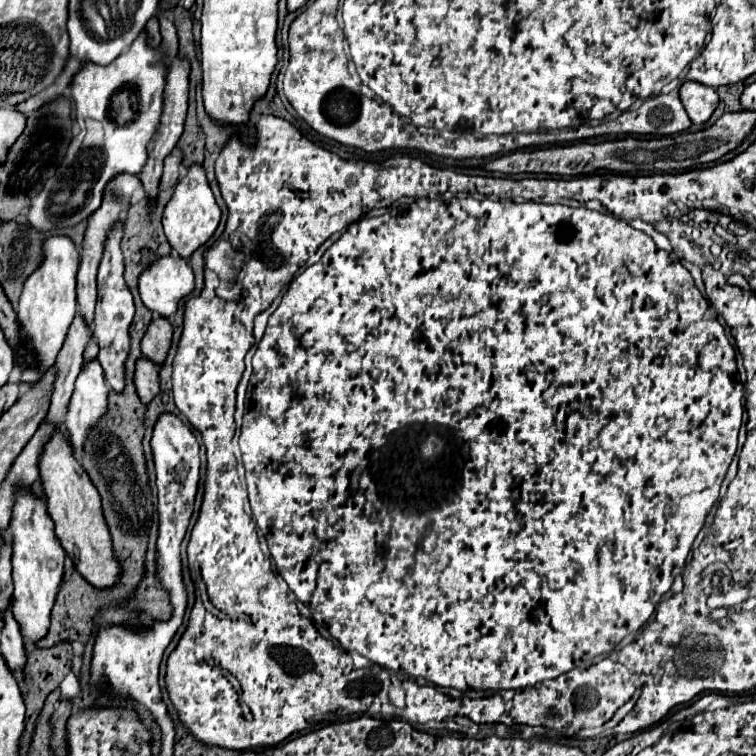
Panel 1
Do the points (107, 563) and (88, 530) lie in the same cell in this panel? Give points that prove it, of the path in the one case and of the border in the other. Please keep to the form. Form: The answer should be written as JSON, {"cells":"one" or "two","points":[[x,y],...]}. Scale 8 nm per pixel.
{"cells":"one","points":[[98,547]]}

